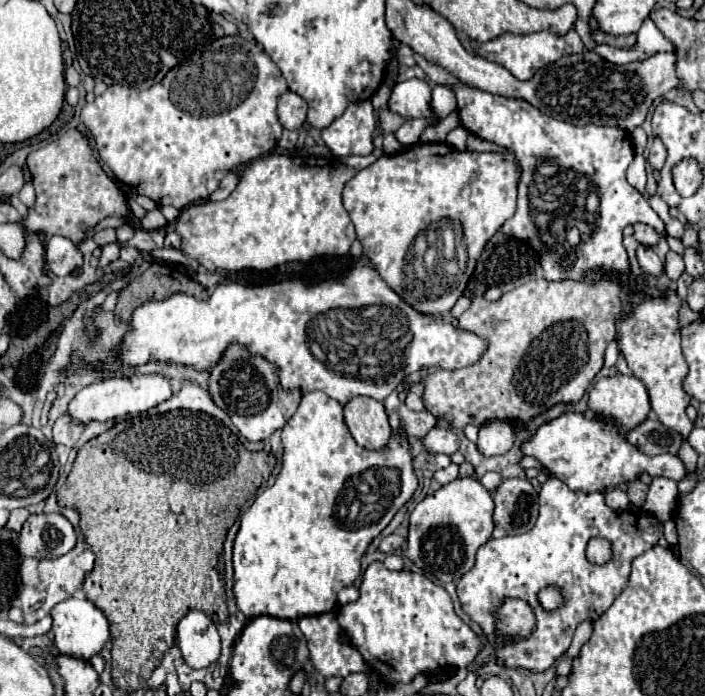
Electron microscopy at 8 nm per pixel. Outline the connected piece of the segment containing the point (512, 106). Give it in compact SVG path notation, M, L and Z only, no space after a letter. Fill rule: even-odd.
M465 84L451 86L451 88L457 94L457 114L463 126L471 134L477 134L489 142L509 148L511 152L515 152L515 156L521 162L523 172L521 172L521 184L519 184L517 210L515 210L515 216L507 220L501 230L505 236L525 240L539 254L543 278L557 280L557 282L583 280L589 272L627 276L631 272L631 262L621 242L621 232L627 224L635 224L635 222L655 226L659 234L669 242L669 248L683 254L685 250L683 242L665 232L663 220L649 206L647 198L641 192L637 192L625 178L625 170L633 160L631 140L627 132L623 132L621 128L609 128L609 126L597 126L597 124L571 126L539 112L535 106L531 106L525 100L495 96ZM593 188L595 188L595 200L599 202L599 210L595 210L595 216L585 208L585 198Z

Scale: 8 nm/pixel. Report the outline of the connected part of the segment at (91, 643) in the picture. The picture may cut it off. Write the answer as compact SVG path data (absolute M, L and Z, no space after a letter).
M67 598L67 600L53 606L51 618L53 618L53 628L51 630L55 634L55 646L61 654L89 660L93 654L97 654L105 646L105 642L111 640L109 622L107 622L105 614L99 608L95 608L89 600Z

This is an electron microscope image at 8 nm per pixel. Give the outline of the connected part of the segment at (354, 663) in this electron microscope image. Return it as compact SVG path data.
M333 612L299 618L299 630L303 632L303 636L307 640L309 658L313 662L313 668L321 676L325 676L325 678L329 678L329 676L341 676L341 678L345 678L347 674L365 672L367 670L367 664L363 662L363 656L355 648L351 648L349 642L343 638L343 634L339 630L339 624L337 624Z

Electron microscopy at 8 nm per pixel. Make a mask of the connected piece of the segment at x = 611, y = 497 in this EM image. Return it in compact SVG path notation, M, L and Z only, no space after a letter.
M611 488L605 492L605 502L609 508L613 510L625 510L627 504L629 504L629 498L627 498L627 492L621 490L621 488Z

